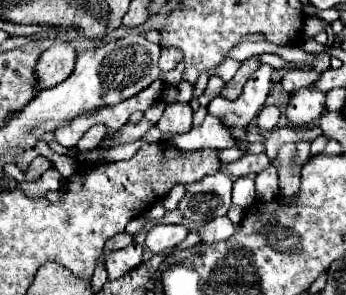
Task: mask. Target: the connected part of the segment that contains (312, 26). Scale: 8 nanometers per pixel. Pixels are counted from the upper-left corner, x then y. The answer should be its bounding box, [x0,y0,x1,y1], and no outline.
[304,16,326,38]

